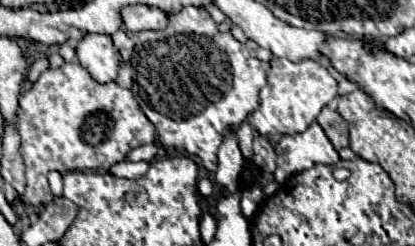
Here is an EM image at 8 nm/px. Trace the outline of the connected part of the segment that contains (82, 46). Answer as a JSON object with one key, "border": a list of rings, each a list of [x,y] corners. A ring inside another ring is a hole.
{"border":[[[86,34],[76,48],[80,64],[92,74],[100,84],[112,82],[118,76],[120,56],[112,46],[112,38],[104,34]]]}

